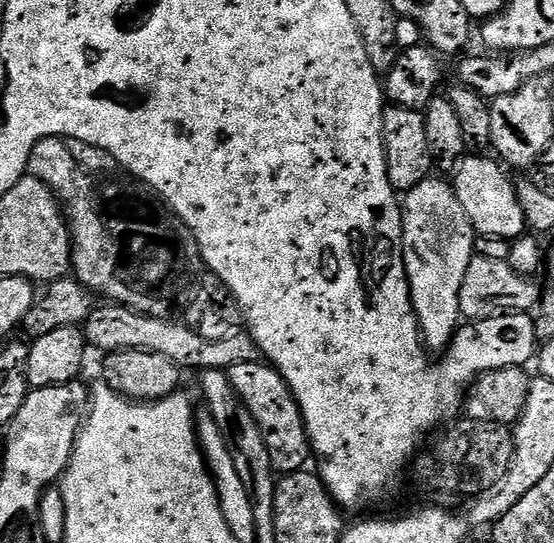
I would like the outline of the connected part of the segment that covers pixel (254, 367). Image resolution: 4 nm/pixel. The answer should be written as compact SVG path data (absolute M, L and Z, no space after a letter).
M258 360L234 364L229 368L228 375L230 389L250 413L264 438L270 455L270 467L278 474L303 471L307 467L306 455L309 457L312 449L306 439L306 427L302 425L302 412L291 396L289 386L282 381L282 375L269 364Z

